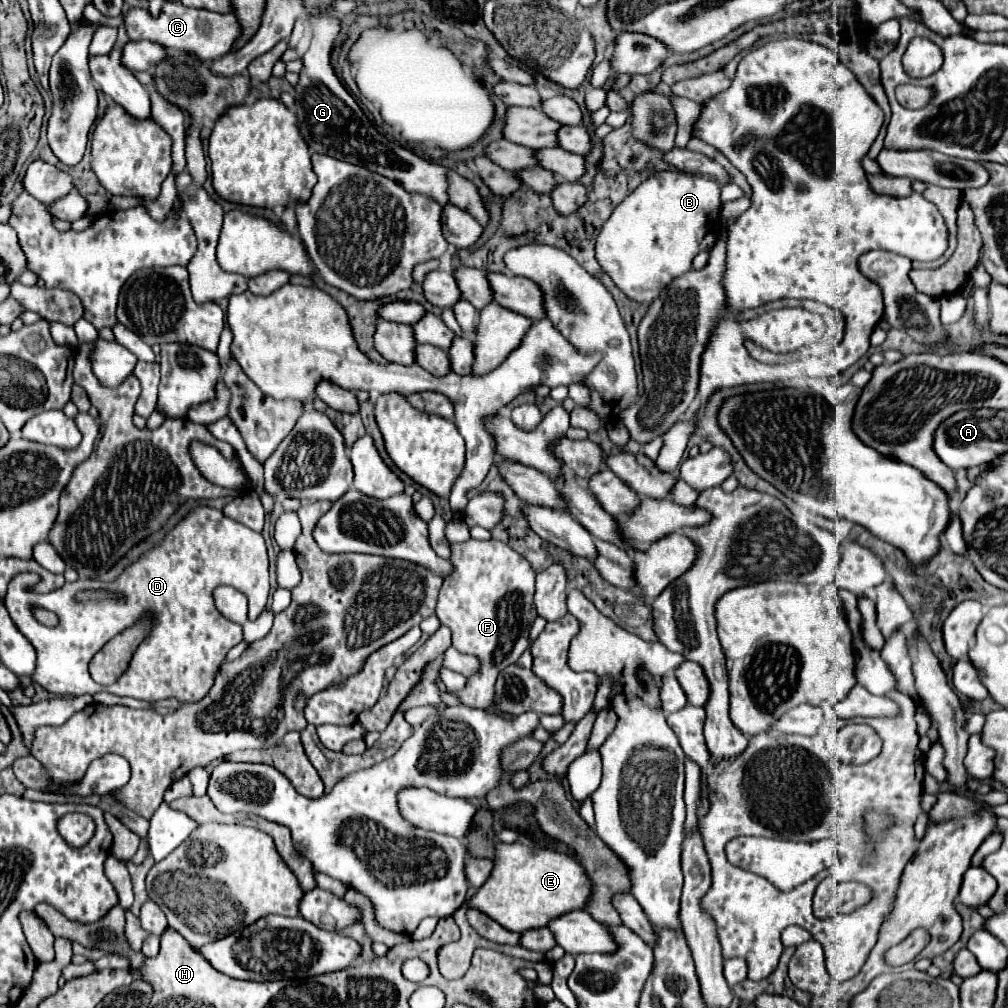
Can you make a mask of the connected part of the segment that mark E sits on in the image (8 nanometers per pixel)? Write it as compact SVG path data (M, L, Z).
M518 840L514 844L496 842L496 860L492 860L492 862L494 862L494 866L492 866L488 880L466 902L468 902L468 908L474 908L474 910L486 914L488 918L492 918L494 922L498 922L500 926L504 926L510 932L522 934L532 928L542 928L548 924L548 920L552 920L560 914L566 914L570 910L582 910L588 902L590 882L584 874L584 868L580 866L580 862L576 862L576 858L570 858L570 856L554 852L554 850L538 848L526 840Z

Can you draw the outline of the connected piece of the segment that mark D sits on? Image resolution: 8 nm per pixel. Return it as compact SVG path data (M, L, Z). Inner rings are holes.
M194 506L168 534L164 540L154 544L148 552L144 552L134 564L124 568L124 572L112 580L112 582L92 582L92 580L76 580L66 582L60 590L48 592L48 594L32 594L26 592L26 586L32 586L40 582L36 574L18 574L8 584L8 594L4 596L4 604L10 612L12 622L16 628L28 638L28 642L36 650L36 670L32 672L32 680L44 686L48 692L58 696L82 696L82 694L96 694L104 688L104 692L116 694L116 696L130 696L138 700L164 700L164 698L176 698L182 704L192 704L202 700L208 690L212 688L214 676L218 674L220 664L224 662L230 648L234 648L238 642L242 642L242 626L236 622L226 620L214 606L212 590L220 584L230 584L236 590L240 590L248 598L248 620L256 620L258 614L266 608L270 582L268 582L268 556L262 534L250 530L248 526L224 516L220 510L208 508L208 506ZM84 590L104 590L120 594L120 598L104 598L104 600L76 600L76 594ZM34 608L52 610L58 614L60 624L56 628L46 628L34 618ZM142 618L150 618L150 630L148 636L140 642L142 646L136 648L132 654L128 668L124 674L110 686L96 684L88 674L88 662L92 656L116 634L122 630L132 628Z

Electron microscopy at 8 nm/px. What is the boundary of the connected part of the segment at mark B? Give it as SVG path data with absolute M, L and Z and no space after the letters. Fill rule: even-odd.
M656 172L650 180L640 184L608 218L596 240L596 260L612 282L634 302L650 306L662 288L674 278L692 270L692 260L698 252L710 250L718 240L718 208L720 208L720 186L702 176L678 174L678 172Z

